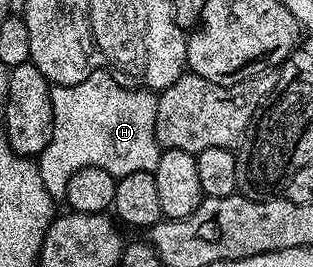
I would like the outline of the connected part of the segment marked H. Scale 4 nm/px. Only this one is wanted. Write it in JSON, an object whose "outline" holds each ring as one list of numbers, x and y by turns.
{"outline":[[94,70,87,80,79,80,74,86,53,86,53,135,51,144,40,154,37,167,43,176,43,188,54,200,64,199,67,180,79,168,103,168,118,179,131,176,131,172,151,174,159,164,163,148,155,136,157,94,120,84,125,85,112,73]]}

